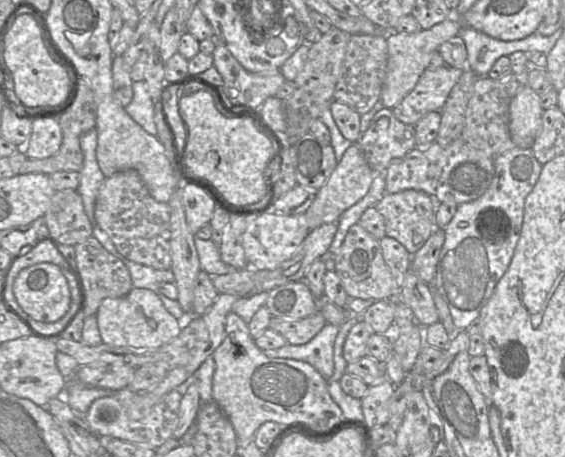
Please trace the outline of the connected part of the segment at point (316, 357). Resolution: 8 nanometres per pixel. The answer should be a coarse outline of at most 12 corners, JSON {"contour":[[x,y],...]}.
{"contour":[[328,323],[305,344],[263,352],[307,362],[326,379],[334,372],[338,326]]}

